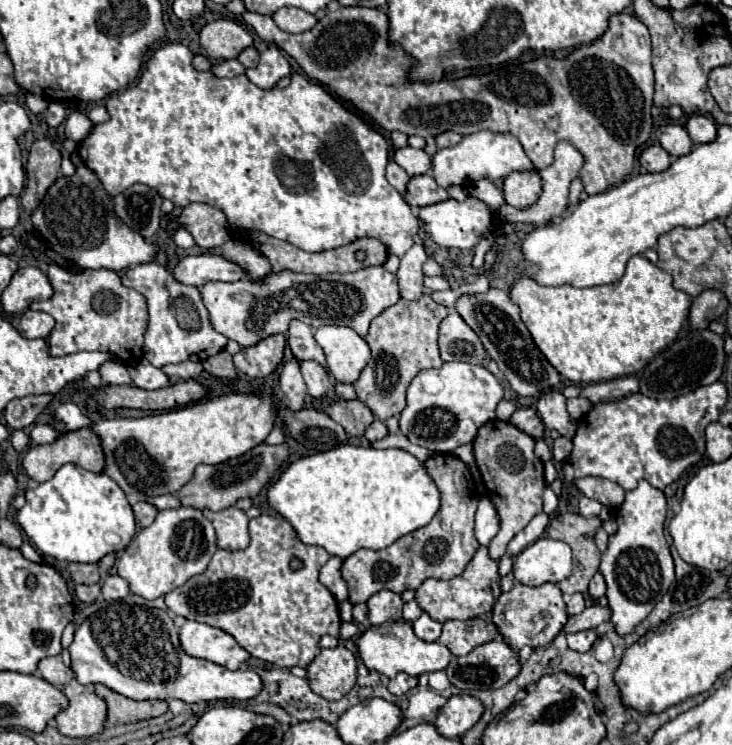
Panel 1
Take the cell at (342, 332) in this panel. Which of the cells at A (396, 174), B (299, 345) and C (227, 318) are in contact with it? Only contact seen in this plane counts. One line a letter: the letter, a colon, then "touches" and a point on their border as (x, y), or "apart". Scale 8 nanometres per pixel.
A: apart
B: touches (321, 349)
C: touches (341, 325)

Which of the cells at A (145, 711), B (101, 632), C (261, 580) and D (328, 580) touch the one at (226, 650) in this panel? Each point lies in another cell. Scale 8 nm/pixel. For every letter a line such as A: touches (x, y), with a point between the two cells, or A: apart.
A: apart
B: touches (200, 657)
C: touches (226, 632)
D: apart

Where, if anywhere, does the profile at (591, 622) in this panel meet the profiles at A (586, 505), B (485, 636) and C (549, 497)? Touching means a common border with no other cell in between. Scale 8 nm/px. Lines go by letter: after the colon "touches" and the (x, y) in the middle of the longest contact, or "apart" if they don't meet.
A: apart
B: apart
C: apart

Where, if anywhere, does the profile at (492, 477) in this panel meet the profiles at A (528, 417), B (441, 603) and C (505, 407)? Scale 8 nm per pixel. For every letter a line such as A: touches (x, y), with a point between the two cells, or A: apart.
A: touches (521, 430)
B: touches (491, 557)
C: touches (501, 419)

